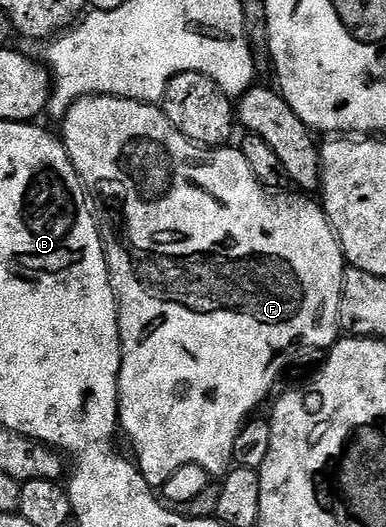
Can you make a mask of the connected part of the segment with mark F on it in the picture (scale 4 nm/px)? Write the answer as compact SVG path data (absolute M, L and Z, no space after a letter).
M87 95L85 98L71 104L66 115L61 120L61 126L63 126L63 132L61 132L63 148L66 149L73 161L73 169L79 174L79 180L83 182L90 202L93 204L94 214L97 216L99 235L103 238L103 251L107 254L107 271L111 275L111 288L115 291L115 299L119 303L119 342L123 357L119 366L119 426L122 434L127 434L131 438L132 445L135 446L136 456L134 455L134 458L137 460L139 472L153 489L162 488L163 483L169 481L169 477L173 477L173 473L177 473L177 469L181 469L181 465L201 465L207 470L208 476L222 477L233 466L235 458L233 445L237 441L237 433L243 428L244 423L247 422L252 412L254 412L251 410L274 389L275 382L279 379L279 374L286 369L287 362L291 359L291 351L311 351L314 347L330 349L335 346L337 340L340 338L345 260L339 239L336 237L334 229L331 228L331 223L327 220L327 215L323 212L322 206L316 200L315 203L311 200L314 198L308 197L303 193L295 193L299 195L284 194L282 196L282 198L284 197L283 203L278 203L275 200L278 198L268 188L260 185L257 177L253 177L253 169L249 169L249 161L245 161L242 150L238 146L201 147L197 143L191 143L181 132L173 129L169 117L165 117L165 113L158 106L149 103L138 103L136 99L118 99L115 95Z

